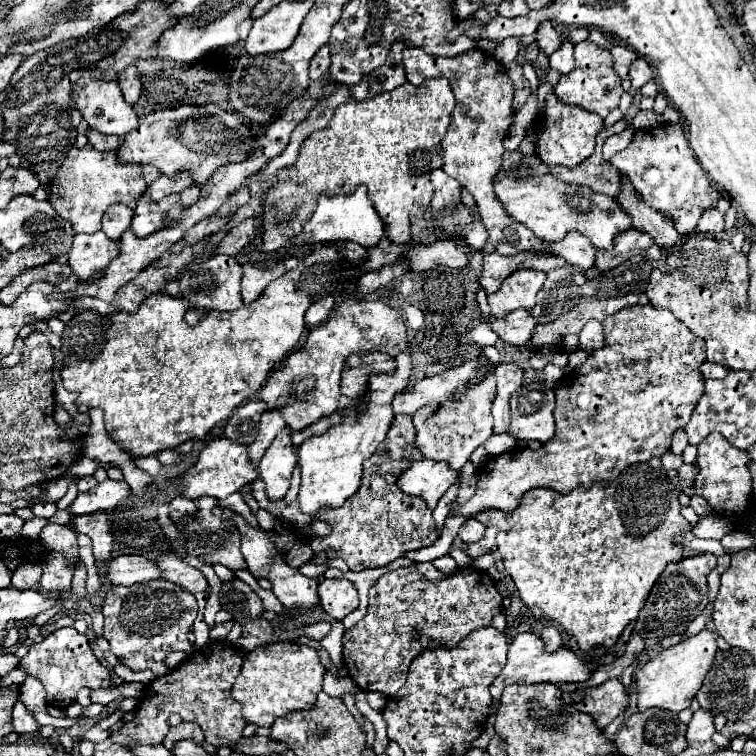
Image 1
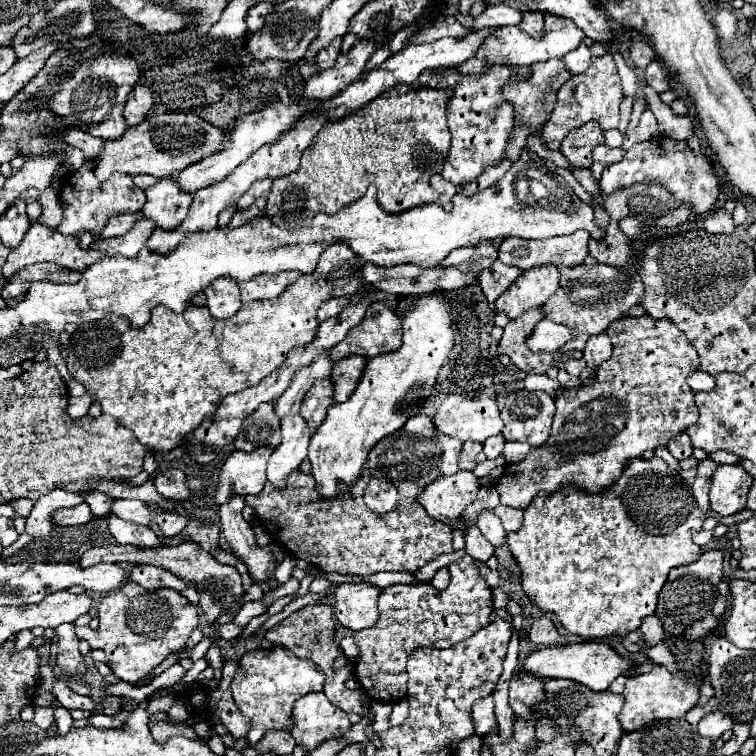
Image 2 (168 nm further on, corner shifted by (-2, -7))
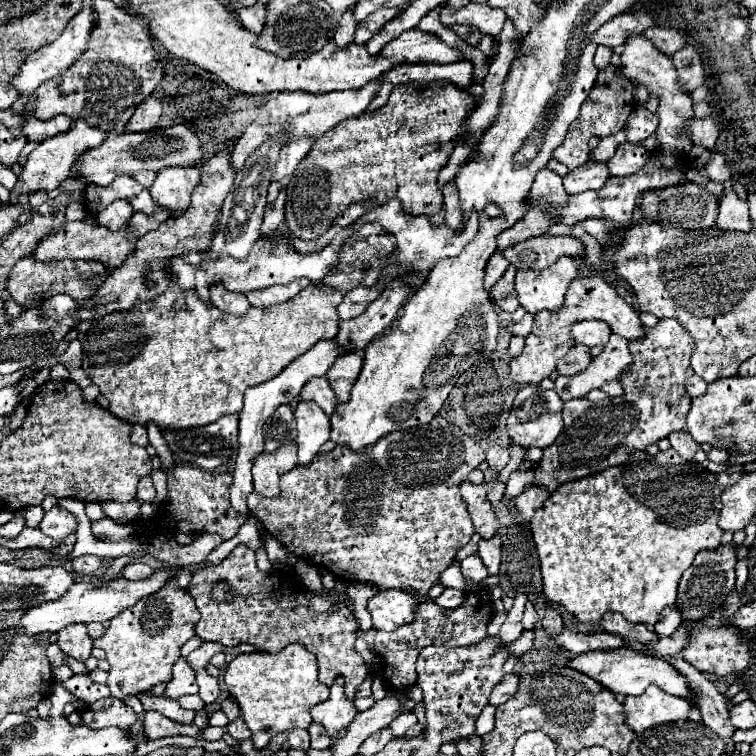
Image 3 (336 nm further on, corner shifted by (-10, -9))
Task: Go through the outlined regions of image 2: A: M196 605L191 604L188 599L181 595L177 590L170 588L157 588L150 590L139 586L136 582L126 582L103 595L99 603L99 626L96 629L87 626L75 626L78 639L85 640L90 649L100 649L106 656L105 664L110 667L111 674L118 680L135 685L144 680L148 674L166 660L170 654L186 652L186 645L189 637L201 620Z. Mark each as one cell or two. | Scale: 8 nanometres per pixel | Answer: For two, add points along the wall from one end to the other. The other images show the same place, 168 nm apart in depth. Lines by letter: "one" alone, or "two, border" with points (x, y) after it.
A: one

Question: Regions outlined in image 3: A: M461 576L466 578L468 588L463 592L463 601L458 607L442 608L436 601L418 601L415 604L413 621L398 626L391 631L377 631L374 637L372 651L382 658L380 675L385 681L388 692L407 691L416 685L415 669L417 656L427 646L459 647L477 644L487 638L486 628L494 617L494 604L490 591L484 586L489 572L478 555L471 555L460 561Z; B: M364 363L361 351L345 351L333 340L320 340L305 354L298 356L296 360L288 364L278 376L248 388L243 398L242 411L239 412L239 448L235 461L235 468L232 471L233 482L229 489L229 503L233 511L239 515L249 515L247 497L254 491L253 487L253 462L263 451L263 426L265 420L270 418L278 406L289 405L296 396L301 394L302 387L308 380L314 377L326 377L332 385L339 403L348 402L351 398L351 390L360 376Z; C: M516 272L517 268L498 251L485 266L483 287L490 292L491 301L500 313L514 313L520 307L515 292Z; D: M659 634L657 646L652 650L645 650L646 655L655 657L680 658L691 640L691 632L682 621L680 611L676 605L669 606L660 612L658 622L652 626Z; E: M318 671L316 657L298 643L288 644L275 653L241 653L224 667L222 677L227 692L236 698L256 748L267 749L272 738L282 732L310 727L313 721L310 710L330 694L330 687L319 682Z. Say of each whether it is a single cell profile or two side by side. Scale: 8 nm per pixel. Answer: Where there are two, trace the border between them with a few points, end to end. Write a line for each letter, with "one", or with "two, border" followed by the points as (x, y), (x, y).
A: one
B: two, border (345, 353), (342, 353), (329, 366), (325, 376)
C: two, border (510, 264), (491, 286), (490, 291)
D: two, border (684, 622), (671, 634), (659, 636)
E: one

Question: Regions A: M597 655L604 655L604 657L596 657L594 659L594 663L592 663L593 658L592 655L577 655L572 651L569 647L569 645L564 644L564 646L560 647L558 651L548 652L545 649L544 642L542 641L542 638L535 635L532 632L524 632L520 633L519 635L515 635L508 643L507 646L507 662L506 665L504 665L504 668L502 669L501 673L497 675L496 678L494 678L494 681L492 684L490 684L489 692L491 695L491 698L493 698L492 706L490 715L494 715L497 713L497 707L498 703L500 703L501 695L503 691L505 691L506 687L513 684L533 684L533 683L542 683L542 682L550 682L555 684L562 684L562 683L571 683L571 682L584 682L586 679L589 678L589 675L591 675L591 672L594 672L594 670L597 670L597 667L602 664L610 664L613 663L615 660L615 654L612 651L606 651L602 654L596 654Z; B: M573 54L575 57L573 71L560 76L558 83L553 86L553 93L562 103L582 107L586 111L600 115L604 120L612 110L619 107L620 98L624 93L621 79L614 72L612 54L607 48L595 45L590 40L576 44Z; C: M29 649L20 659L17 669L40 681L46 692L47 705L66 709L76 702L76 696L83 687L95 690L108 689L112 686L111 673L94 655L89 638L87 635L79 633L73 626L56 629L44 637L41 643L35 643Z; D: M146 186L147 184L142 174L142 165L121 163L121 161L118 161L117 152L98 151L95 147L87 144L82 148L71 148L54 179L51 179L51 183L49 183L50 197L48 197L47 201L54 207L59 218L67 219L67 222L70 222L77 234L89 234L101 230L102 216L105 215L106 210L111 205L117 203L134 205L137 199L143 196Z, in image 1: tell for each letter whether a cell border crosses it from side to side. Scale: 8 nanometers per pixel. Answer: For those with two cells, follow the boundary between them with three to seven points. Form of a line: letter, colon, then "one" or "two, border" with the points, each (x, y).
A: one
B: one
C: one
D: one

